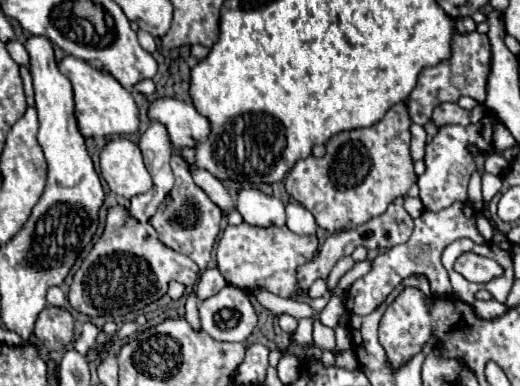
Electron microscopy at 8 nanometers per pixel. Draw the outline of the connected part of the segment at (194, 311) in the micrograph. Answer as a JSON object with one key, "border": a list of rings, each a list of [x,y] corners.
{"border":[[[192,290],[186,292],[186,320],[192,324],[192,328],[200,326],[200,316],[198,316],[198,298]]]}

